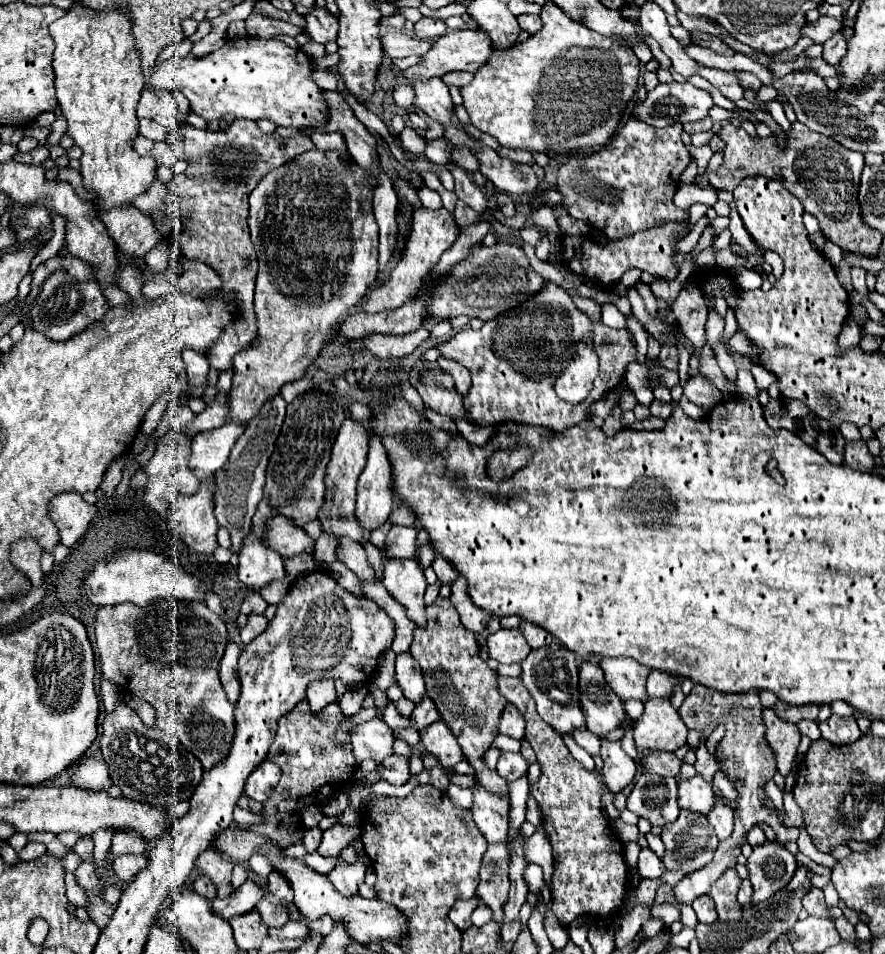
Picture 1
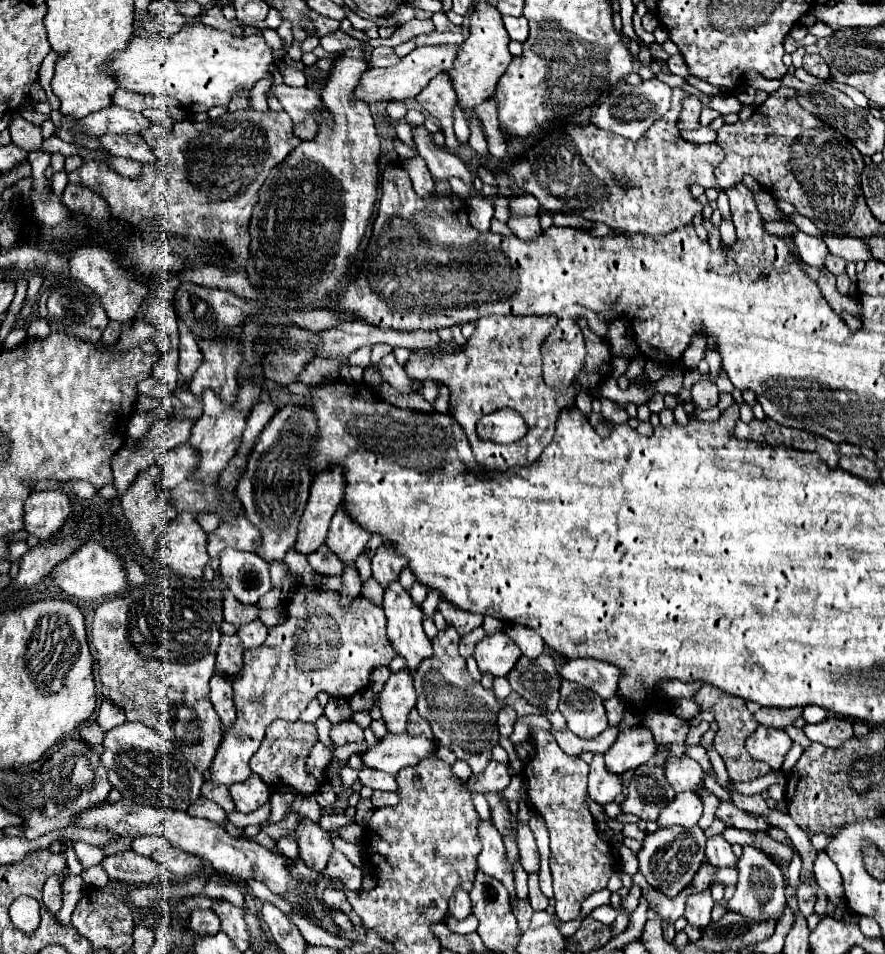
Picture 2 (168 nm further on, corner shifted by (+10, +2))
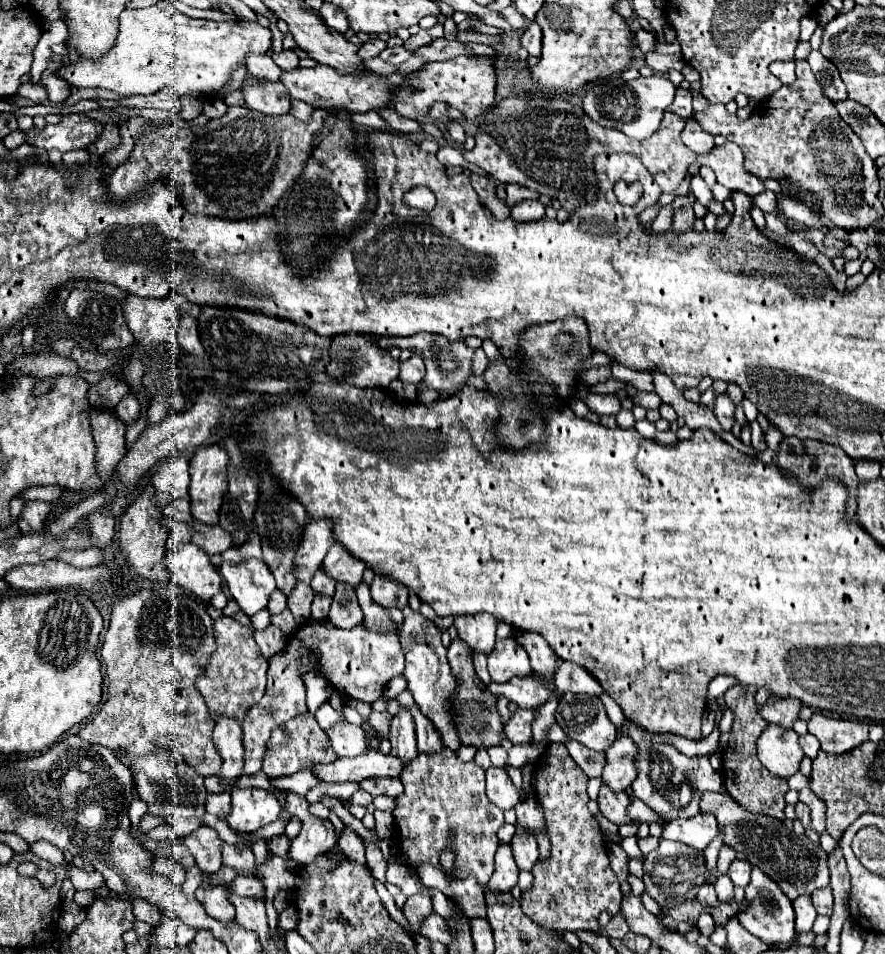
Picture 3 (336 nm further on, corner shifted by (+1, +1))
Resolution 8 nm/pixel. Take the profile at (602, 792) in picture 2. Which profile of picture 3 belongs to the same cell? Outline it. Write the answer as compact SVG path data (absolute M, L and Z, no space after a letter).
M602 785L598 795L598 807L608 821L616 825L634 823L634 819L628 817L628 805L630 805L630 797L626 793L612 793L606 785Z

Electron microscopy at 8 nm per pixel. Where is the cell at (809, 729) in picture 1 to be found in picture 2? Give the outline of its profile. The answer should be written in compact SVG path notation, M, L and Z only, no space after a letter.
M789 726L789 728L785 728L785 732L789 734L789 738L793 740L793 742L797 742L797 744L801 744L803 748L807 748L807 746L811 746L811 740L805 736L805 732L801 730L801 728L797 728L797 726Z

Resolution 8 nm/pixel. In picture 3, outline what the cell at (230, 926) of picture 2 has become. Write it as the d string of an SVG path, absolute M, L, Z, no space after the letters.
M202 885L196 889L194 897L204 905L206 913L222 923L228 923L234 919L234 907L228 901L228 893L226 889L222 889L220 885L210 887L210 885Z

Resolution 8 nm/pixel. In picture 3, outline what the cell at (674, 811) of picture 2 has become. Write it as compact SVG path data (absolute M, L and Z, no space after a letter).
M700 813L692 819L672 819L664 825L662 831L664 839L680 841L694 849L700 849L700 853L712 843L716 835L718 835L718 823L716 817L712 817L710 813Z

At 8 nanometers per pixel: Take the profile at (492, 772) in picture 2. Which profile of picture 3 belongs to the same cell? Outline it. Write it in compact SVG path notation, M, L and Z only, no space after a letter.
M490 767L486 771L486 795L500 809L512 809L520 801L520 791L510 781L508 773L500 767Z

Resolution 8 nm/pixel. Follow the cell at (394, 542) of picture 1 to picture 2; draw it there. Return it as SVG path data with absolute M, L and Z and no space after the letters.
M381 544L377 548L371 564L373 564L373 576L377 578L377 582L383 588L387 588L387 584L399 576L401 568L405 566L405 558L401 556L401 552L389 552L389 548L385 548Z

